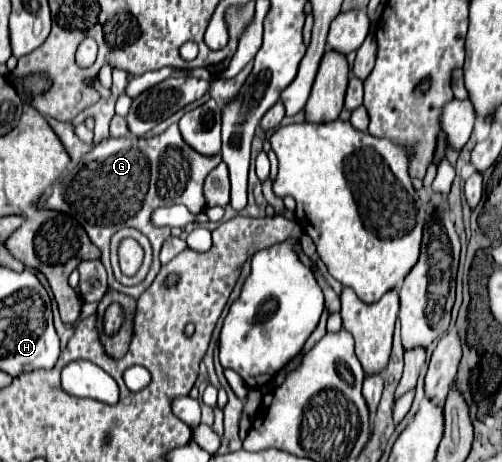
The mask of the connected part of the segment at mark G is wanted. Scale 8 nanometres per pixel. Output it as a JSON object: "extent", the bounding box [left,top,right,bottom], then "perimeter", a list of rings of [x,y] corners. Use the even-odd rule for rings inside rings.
{"extent":[45,124,219,298],"perimeter":[[[171,124],[163,134],[151,138],[105,138],[81,158],[81,162],[77,164],[77,172],[65,172],[61,178],[57,178],[45,208],[73,216],[85,228],[89,240],[101,250],[103,264],[109,276],[109,288],[139,298],[139,294],[147,288],[147,284],[153,282],[155,274],[159,272],[159,250],[165,242],[165,228],[157,228],[151,222],[153,210],[161,206],[183,204],[189,208],[189,212],[199,214],[205,208],[203,180],[219,162],[219,156],[207,158],[191,150],[183,142],[177,124]],[[123,226],[137,228],[151,242],[153,264],[149,268],[149,274],[145,276],[147,284],[143,280],[137,286],[123,286],[113,278],[113,270],[109,264],[109,238]]]}

